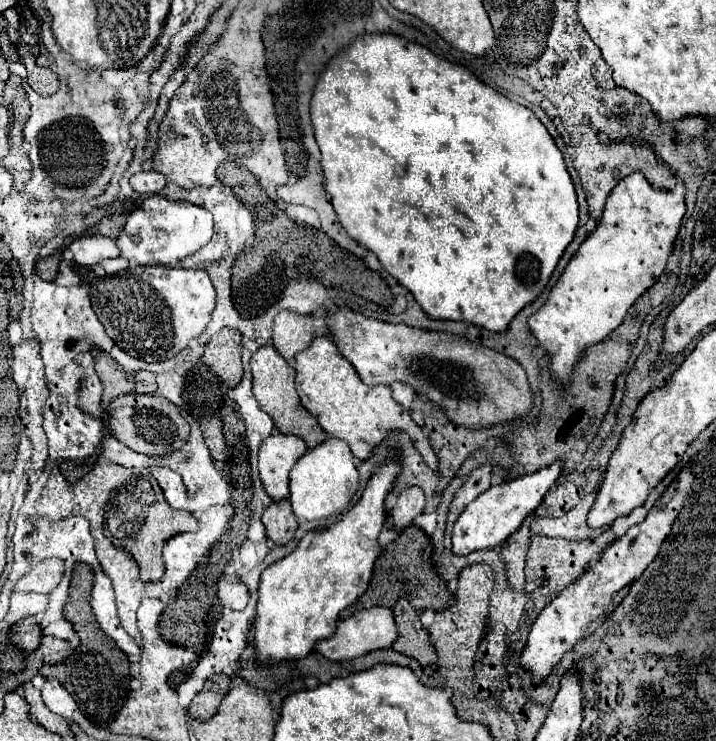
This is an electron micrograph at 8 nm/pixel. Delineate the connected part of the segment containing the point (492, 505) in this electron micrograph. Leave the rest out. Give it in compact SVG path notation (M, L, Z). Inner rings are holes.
M556 461L548 467L538 469L532 475L524 475L512 481L504 481L500 485L490 487L480 497L476 497L472 503L466 505L462 515L454 523L452 531L452 553L454 555L468 555L474 551L494 549L502 543L506 543L522 525L522 521L542 503L544 493L554 485L562 471L562 463Z

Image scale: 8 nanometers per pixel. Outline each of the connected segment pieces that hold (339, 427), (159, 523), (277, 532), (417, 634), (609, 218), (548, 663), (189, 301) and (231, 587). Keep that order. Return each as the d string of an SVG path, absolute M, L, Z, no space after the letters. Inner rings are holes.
M316 337L308 349L300 351L294 357L294 371L296 391L300 395L302 407L318 419L320 427L328 435L344 439L358 459L366 459L390 429L402 429L412 437L414 447L420 451L426 465L436 471L436 455L432 445L418 423L410 417L410 411L394 401L392 389L388 385L364 385L352 363L348 363L338 353L330 337Z
M140 473L130 477L126 483L116 487L106 503L106 535L108 539L120 547L126 549L140 567L140 579L142 581L158 581L164 573L162 563L162 545L182 533L182 531L196 531L198 521L188 511L176 511L168 505L164 499L164 493L150 473Z
M288 499L272 501L262 513L262 523L266 527L266 537L280 545L288 543L298 529L298 521L292 513Z
M402 597L394 605L394 617L398 627L398 639L392 643L392 649L414 657L426 675L436 671L436 651L428 639L428 631L420 625L420 617L414 607Z
M632 173L612 189L596 229L574 253L558 283L552 287L546 303L528 319L530 331L538 339L538 345L550 355L552 377L564 377L564 381L568 381L568 377L572 377L576 361L580 361L580 357L584 355L584 349L588 349L588 345L604 341L624 321L628 309L638 301L638 297L658 281L672 253L682 217L684 185L676 185L672 191L656 191L650 187L642 173Z
M682 469L678 477L668 485L664 495L648 511L646 519L630 527L624 537L606 547L600 553L600 559L594 565L590 565L576 583L566 587L550 605L544 607L544 611L532 625L532 631L520 657L520 665L526 671L530 671L534 685L540 683L552 671L552 667L560 661L560 657L566 651L570 651L580 639L592 635L606 621L610 611L616 609L616 605L628 593L630 583L636 581L644 573L644 569L654 561L664 537L670 533L672 523L682 509L692 479L694 475L688 469Z
M138 265L134 269L120 271L116 275L96 277L90 283L90 299L92 309L98 315L98 321L104 325L106 333L130 355L176 355L180 349L188 345L190 339L198 337L214 309L214 287L210 277L202 269L174 269L174 267L160 267L160 265Z
M222 575L216 583L218 599L224 607L230 609L244 609L248 603L248 589L246 585L234 575Z

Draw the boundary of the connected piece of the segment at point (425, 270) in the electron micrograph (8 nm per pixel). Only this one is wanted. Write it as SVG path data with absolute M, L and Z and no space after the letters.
M366 33L366 35L360 35L356 37L346 49L342 49L324 69L324 73L320 73L316 85L314 85L314 91L312 91L312 103L310 103L310 119L312 119L312 127L314 127L314 137L316 137L316 143L320 147L320 165L322 165L322 171L324 171L324 177L326 177L326 191L330 195L330 203L338 215L338 221L342 223L342 227L346 229L346 233L358 241L360 245L364 245L366 249L370 249L378 259L380 263L384 265L384 269L396 277L406 289L412 291L414 299L420 303L420 307L432 317L432 319L454 319L454 321L468 321L468 323L474 323L474 325L480 325L484 329L490 329L490 331L502 331L508 327L508 323L512 321L512 317L524 307L528 305L530 301L534 301L540 291L544 289L544 285L548 283L560 255L564 253L564 249L568 247L568 243L572 241L574 237L574 231L578 227L578 203L576 203L576 191L574 191L574 185L572 185L572 179L566 171L566 163L564 163L564 157L560 153L560 149L556 147L554 139L550 137L550 133L546 131L546 127L540 123L540 119L530 111L526 109L524 105L516 103L516 101L510 101L508 97L500 95L498 91L494 91L492 87L488 87L486 83L478 81L468 69L456 65L456 63L450 63L438 55L434 55L428 47L424 45L418 45L418 43L412 43L408 41L406 37L400 37L400 35L388 35L388 33Z

